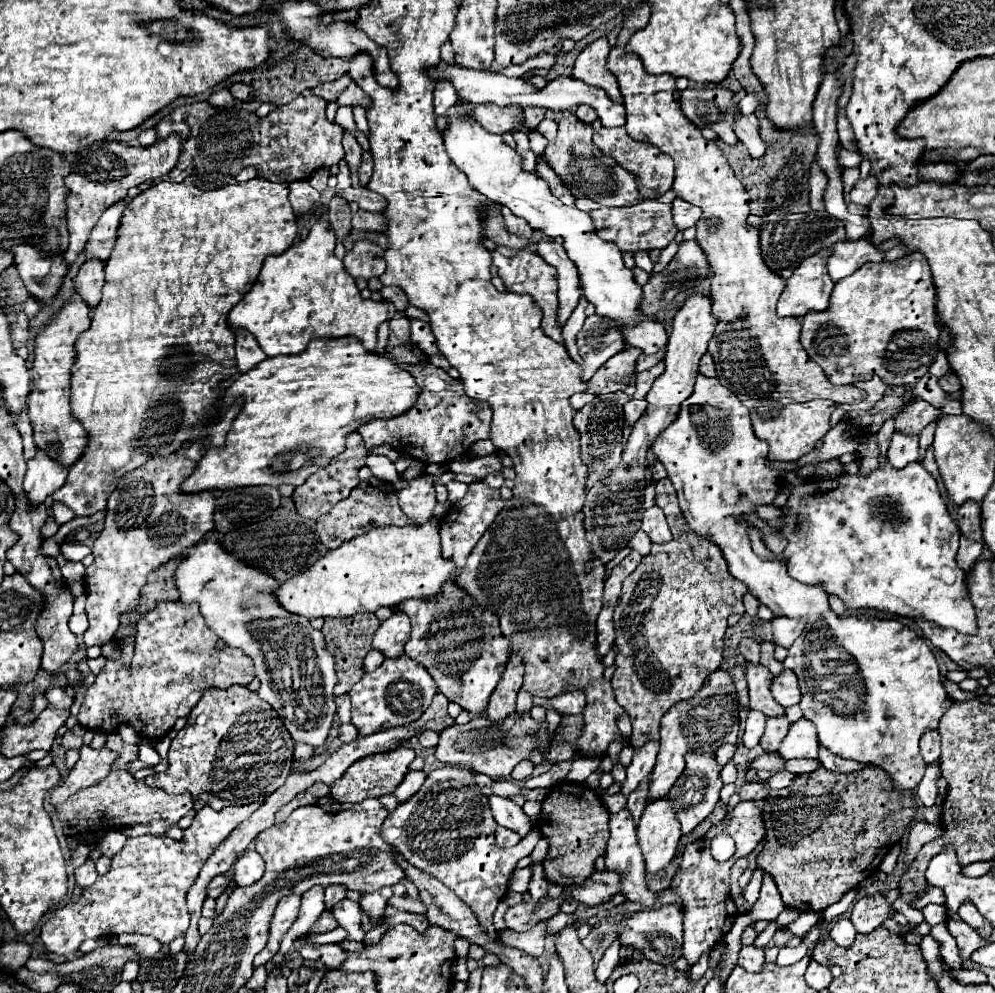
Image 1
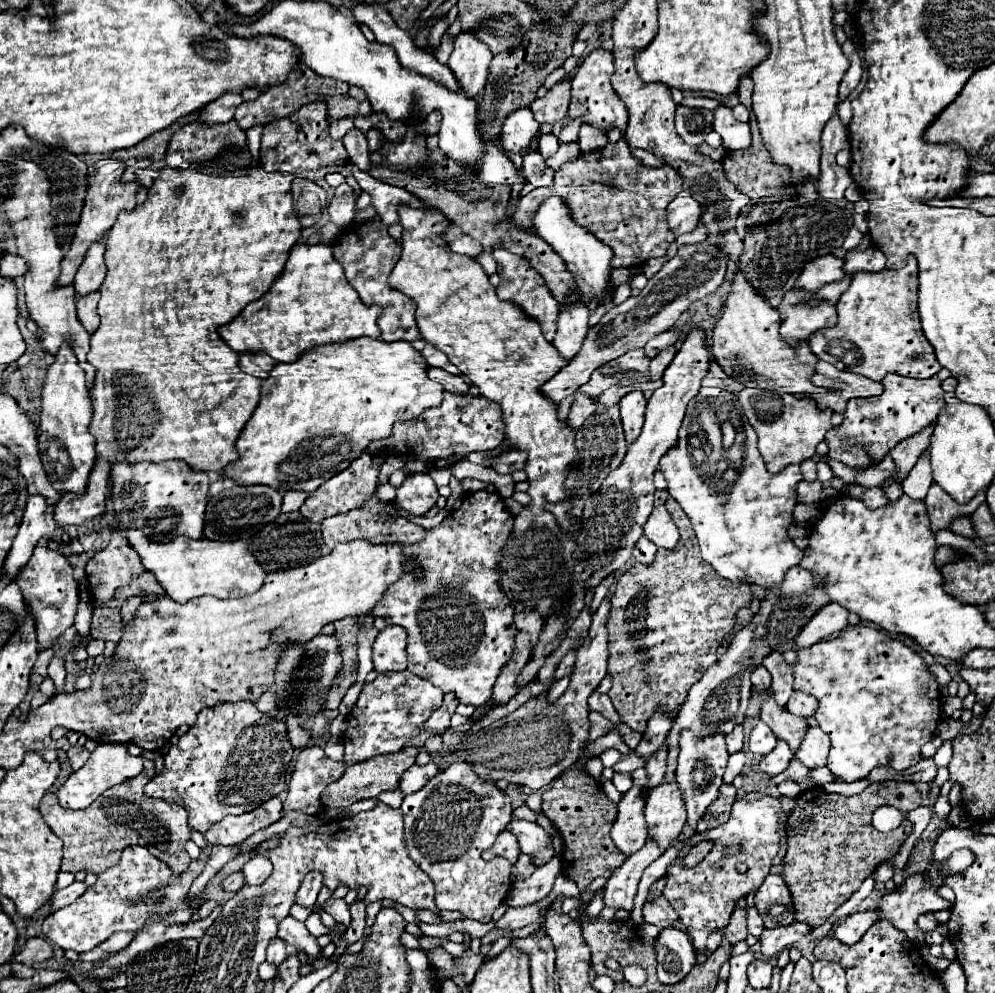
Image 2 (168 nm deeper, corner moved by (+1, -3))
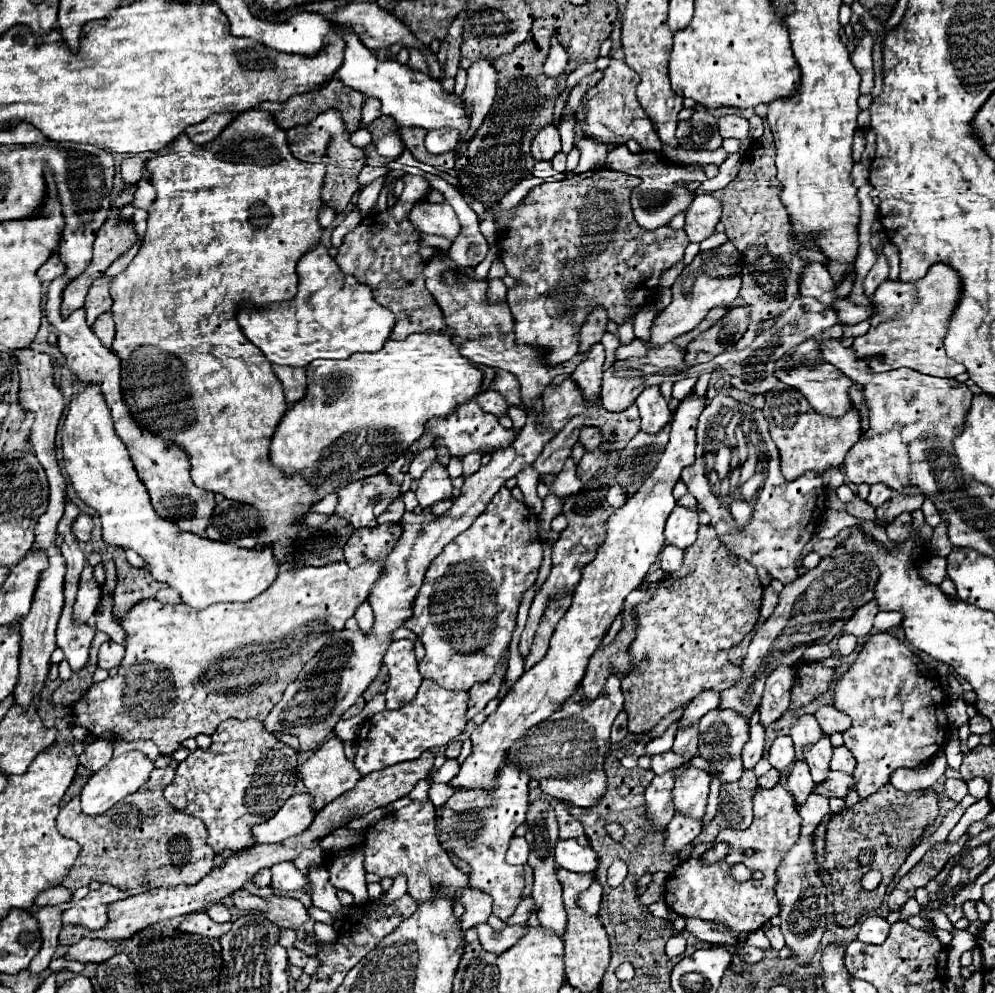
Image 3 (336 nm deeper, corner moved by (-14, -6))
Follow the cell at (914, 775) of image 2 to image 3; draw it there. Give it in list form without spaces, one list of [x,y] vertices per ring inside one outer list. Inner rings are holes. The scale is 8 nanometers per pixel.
[[[946,779],[946,783],[944,783],[944,793],[946,793],[952,801],[960,803],[962,797],[968,793],[968,787],[966,787],[966,783],[964,783],[962,779]]]

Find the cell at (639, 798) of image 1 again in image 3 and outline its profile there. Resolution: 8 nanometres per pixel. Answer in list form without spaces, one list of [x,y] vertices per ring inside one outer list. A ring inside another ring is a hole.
[[[692,725],[692,727],[680,729],[674,739],[672,753],[682,755],[682,757],[694,757],[696,751],[698,751],[698,727]]]

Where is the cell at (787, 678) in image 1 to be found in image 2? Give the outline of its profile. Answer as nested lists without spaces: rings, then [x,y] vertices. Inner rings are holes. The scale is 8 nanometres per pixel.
[[[793,692],[793,696],[789,698],[789,704],[787,704],[787,710],[795,716],[803,716],[803,718],[809,718],[817,712],[817,700],[809,694],[803,694],[803,692]]]

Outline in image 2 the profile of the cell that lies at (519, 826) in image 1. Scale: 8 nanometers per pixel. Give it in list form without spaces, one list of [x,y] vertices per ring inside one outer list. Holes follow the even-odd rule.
[[[513,818],[509,822],[507,830],[517,836],[521,852],[531,856],[531,862],[535,868],[547,864],[555,856],[555,850],[551,844],[551,834],[547,834],[539,824]]]

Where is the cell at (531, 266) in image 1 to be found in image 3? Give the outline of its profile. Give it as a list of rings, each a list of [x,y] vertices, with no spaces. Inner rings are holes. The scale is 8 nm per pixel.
[[[606,167],[570,179],[542,183],[528,193],[526,205],[506,227],[506,239],[500,239],[500,259],[504,261],[508,275],[518,279],[518,285],[506,295],[516,321],[516,343],[550,347],[554,359],[560,363],[572,359],[578,351],[580,325],[584,323],[586,313],[596,305],[602,305],[612,321],[622,323],[624,315],[630,311],[626,307],[642,307],[654,301],[660,273],[682,261],[684,249],[690,241],[682,229],[676,231],[670,225],[664,225],[656,231],[644,231],[636,223],[630,207],[630,193],[638,181],[640,179],[628,173]]]

